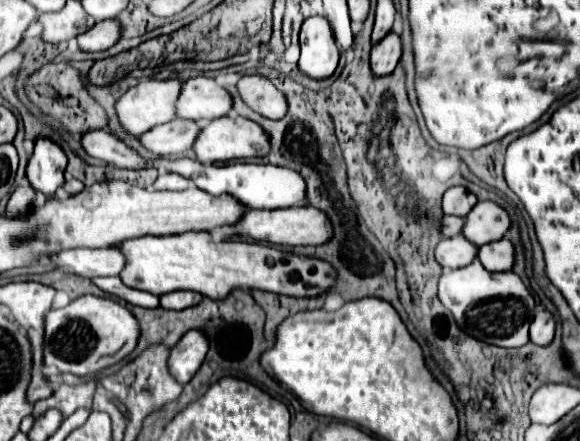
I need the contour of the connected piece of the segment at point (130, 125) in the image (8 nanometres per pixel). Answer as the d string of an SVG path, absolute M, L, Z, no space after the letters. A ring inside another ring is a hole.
M142 81L116 101L120 125L130 135L142 135L156 125L174 119L174 103L180 81Z

